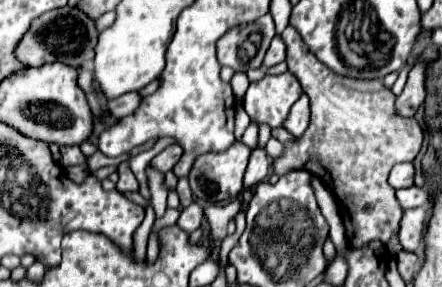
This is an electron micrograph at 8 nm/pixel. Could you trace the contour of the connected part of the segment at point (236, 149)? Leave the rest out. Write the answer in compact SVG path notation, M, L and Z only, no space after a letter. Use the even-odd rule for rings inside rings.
M234 142L228 150L224 152L210 152L210 154L204 154L204 156L198 156L198 160L194 162L192 170L190 170L190 188L192 188L192 194L198 198L198 200L204 200L204 202L224 202L224 200L232 200L238 196L238 192L244 190L244 172L246 172L246 166L248 166L248 156L250 156L250 148L240 144L240 142Z

